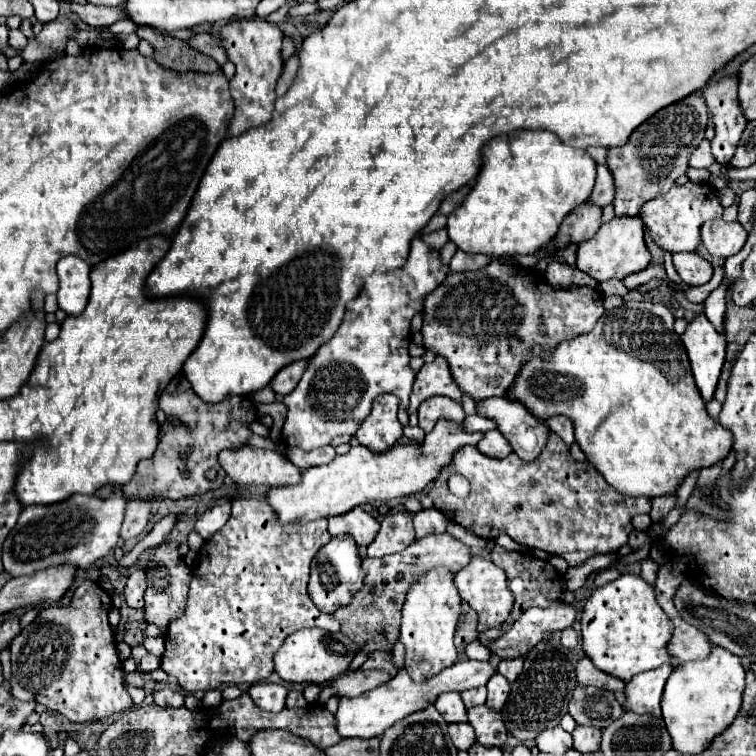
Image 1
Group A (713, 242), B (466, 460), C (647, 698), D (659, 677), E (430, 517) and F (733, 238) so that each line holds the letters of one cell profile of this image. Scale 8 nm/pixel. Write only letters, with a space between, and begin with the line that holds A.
A F
B
C D
E

